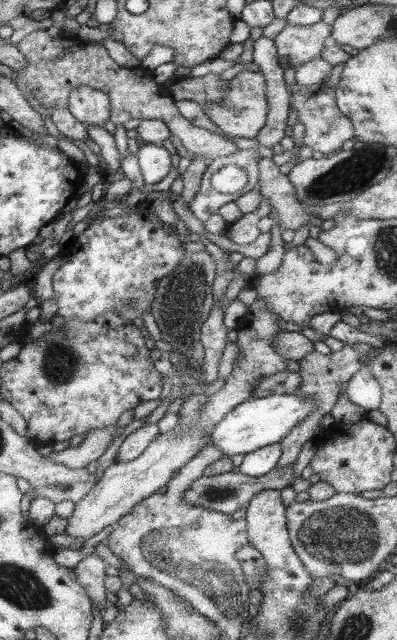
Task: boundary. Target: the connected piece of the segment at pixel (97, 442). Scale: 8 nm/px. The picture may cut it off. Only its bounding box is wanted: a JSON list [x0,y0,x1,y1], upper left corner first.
[47,425,115,471]

